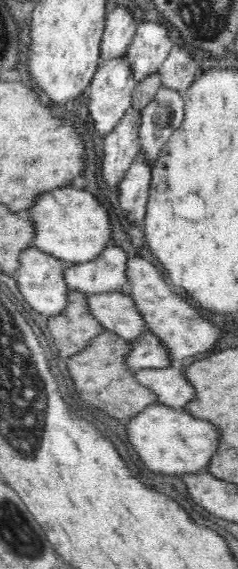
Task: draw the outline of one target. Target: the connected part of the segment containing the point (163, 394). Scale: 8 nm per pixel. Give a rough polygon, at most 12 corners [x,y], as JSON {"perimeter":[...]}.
{"perimeter":[[177,364],[133,369],[156,404],[183,408],[194,396]]}

